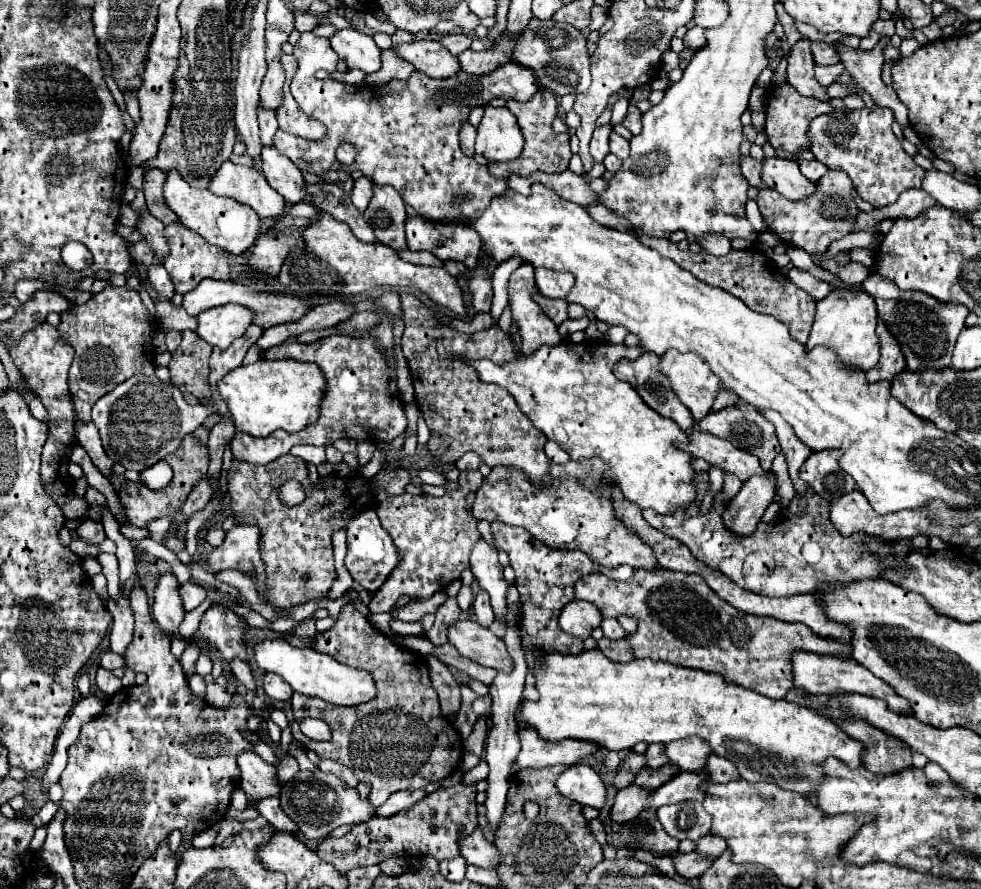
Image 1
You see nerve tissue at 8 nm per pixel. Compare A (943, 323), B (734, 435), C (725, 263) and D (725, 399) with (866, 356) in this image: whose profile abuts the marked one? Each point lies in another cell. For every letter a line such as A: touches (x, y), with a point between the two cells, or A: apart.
A: touches (873, 300)
B: apart
C: touches (812, 322)
D: apart

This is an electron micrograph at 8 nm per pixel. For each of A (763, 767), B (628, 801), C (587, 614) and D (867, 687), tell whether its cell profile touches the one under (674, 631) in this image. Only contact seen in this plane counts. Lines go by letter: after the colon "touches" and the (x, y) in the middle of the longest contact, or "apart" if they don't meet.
A: touches (711, 672)
B: apart
C: touches (591, 603)
D: touches (815, 653)

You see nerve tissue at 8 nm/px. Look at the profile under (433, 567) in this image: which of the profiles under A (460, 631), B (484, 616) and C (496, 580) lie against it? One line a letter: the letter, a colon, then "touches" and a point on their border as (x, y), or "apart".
A: apart
B: apart
C: touches (471, 552)

